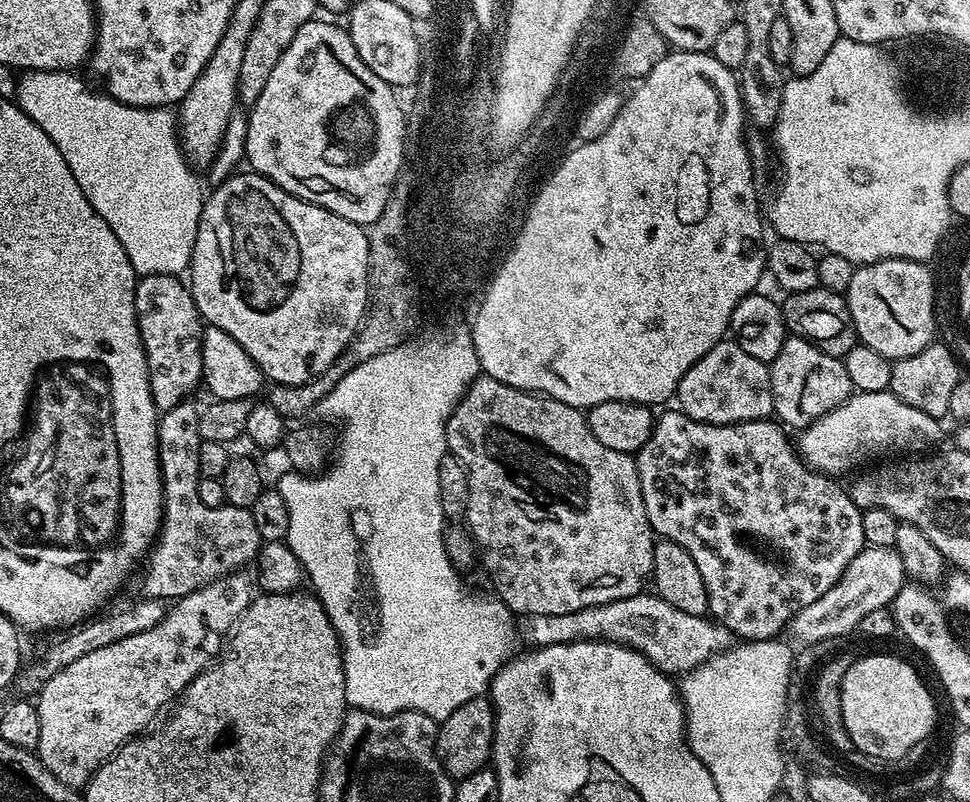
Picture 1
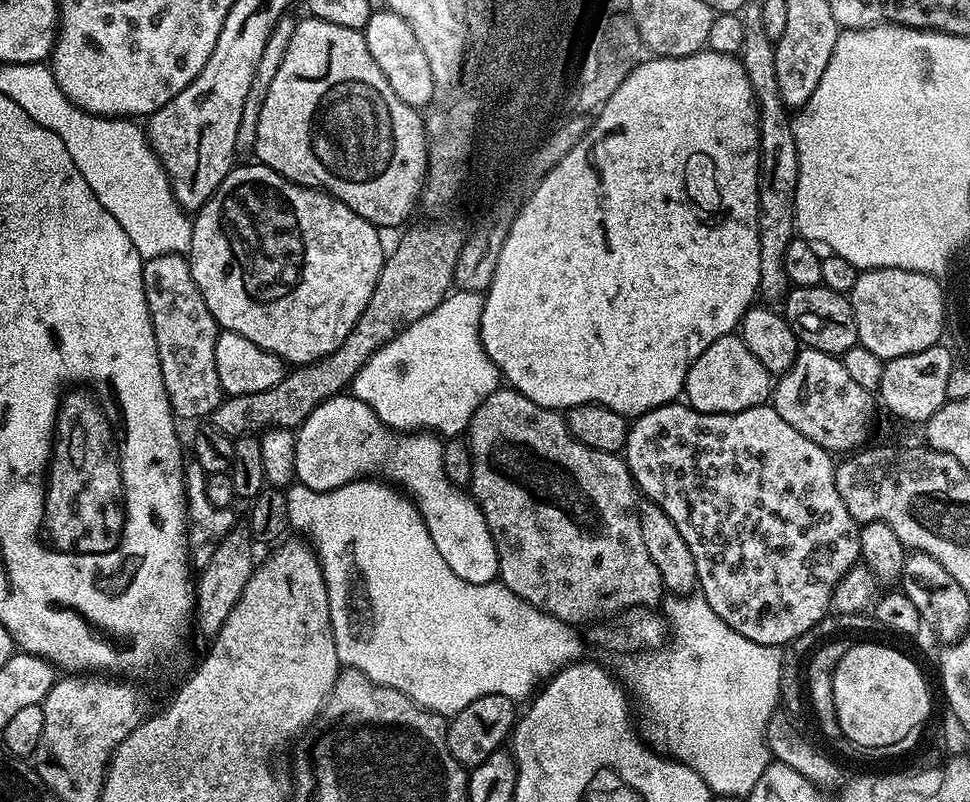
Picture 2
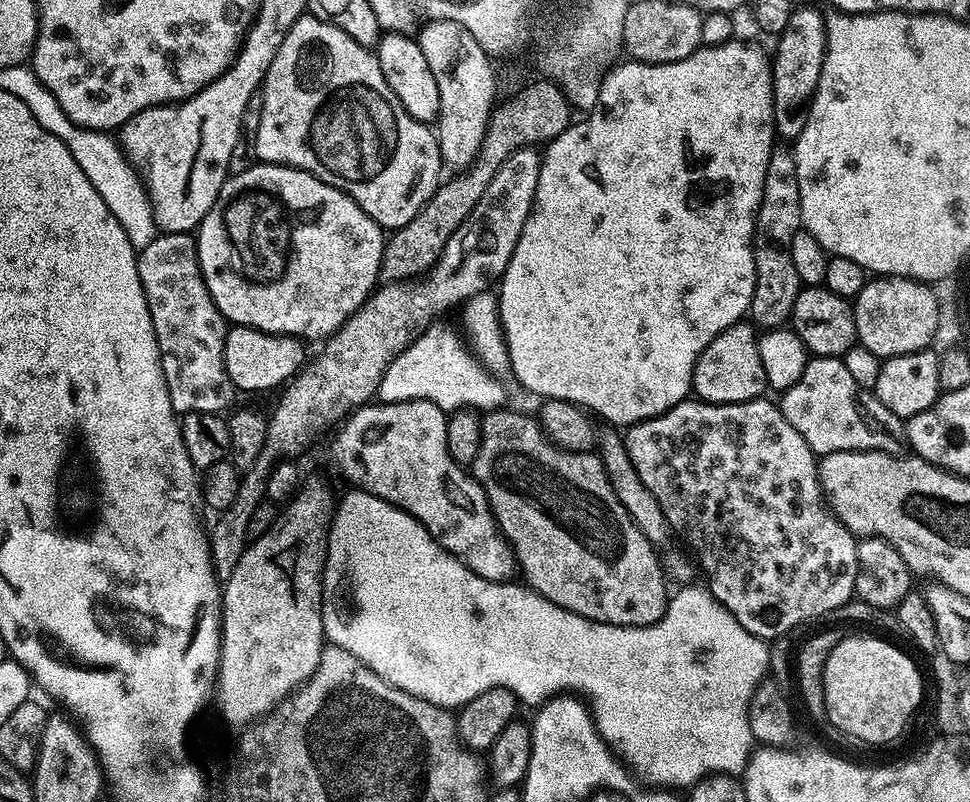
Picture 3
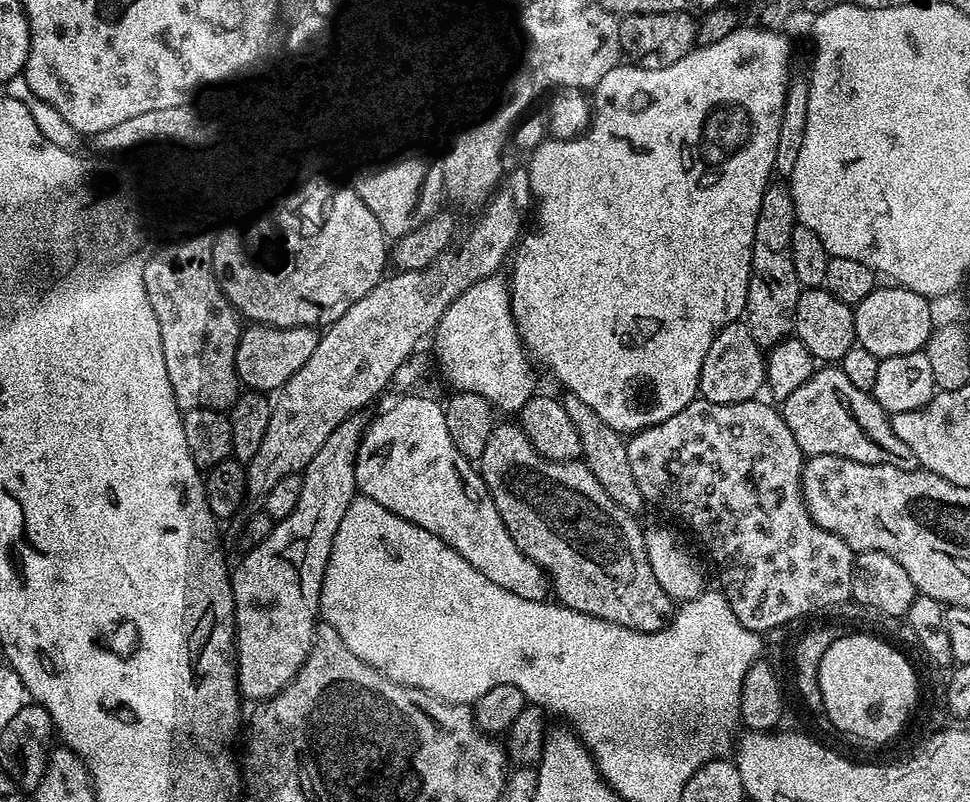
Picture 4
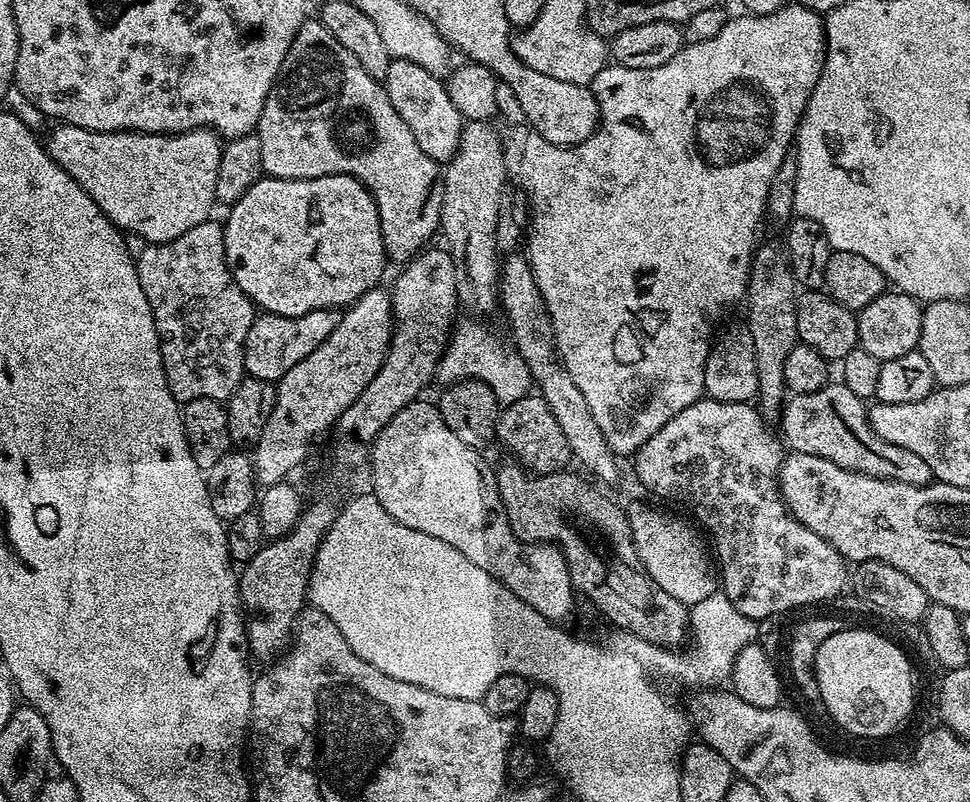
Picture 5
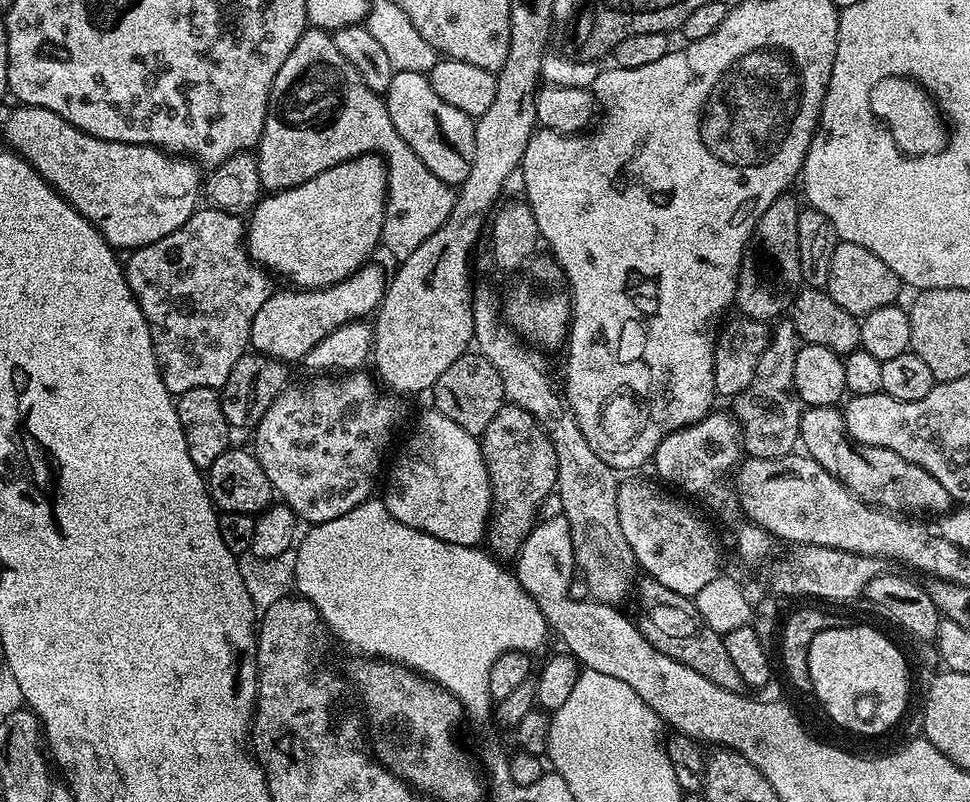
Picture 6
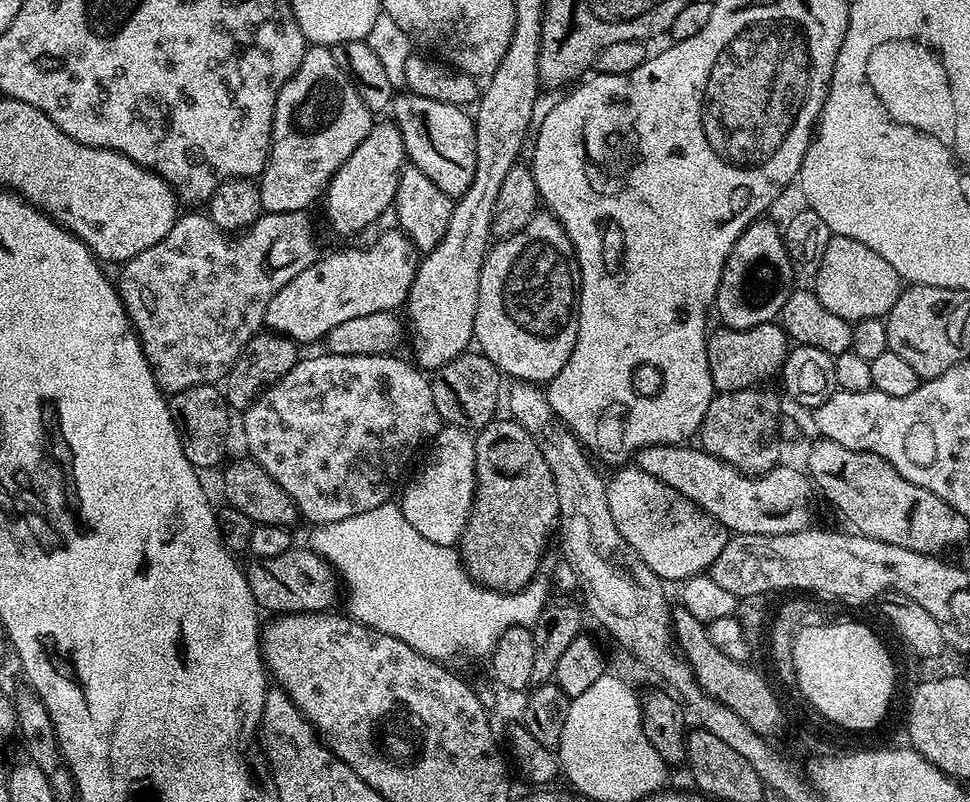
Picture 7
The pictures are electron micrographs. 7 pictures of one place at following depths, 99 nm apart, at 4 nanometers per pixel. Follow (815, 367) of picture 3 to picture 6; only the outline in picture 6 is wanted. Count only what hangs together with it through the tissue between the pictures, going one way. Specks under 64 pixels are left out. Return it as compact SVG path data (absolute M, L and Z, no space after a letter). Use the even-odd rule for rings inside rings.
M834 406L805 407L800 414L800 444L807 455L818 461L858 498L877 508L901 514L943 514L953 507L951 494L942 482L938 482L938 478L934 478L934 474L926 474L922 466L906 462L906 458L902 458L902 454L894 454L894 450L883 448L881 452L864 452L864 444L852 439L845 430L838 430L836 422L844 420L838 420Z

